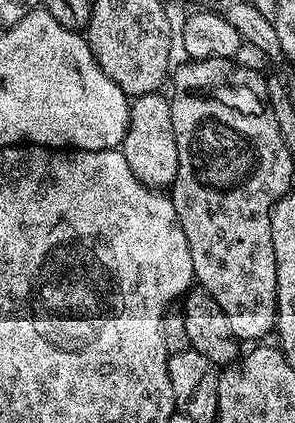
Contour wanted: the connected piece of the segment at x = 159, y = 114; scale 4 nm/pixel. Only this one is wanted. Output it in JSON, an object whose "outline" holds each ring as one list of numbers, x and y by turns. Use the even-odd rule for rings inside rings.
{"outline":[[162,93,141,94,132,99,129,124,120,145,126,163,139,182,152,188,165,188,175,181,177,164,177,142,173,135,170,101]]}

